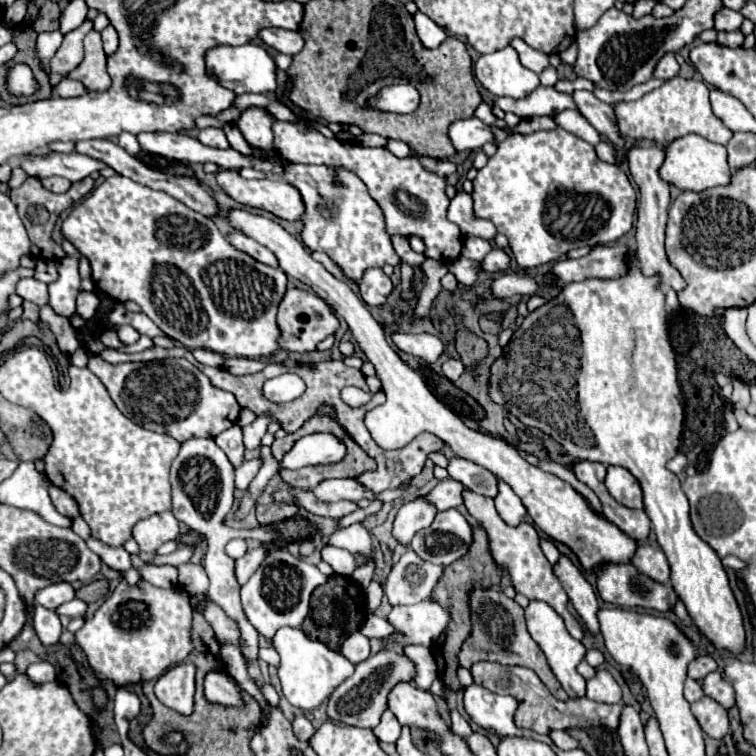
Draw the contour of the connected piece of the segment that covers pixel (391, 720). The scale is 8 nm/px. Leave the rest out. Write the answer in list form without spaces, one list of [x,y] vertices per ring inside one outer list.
[[[386,710],[380,718],[380,724],[374,728],[374,734],[378,736],[378,740],[382,742],[396,742],[398,734],[400,734],[400,722],[396,720],[396,716]]]

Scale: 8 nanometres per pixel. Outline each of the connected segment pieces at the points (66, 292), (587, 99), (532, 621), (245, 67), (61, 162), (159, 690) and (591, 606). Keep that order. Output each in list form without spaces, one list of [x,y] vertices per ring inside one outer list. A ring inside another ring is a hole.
[[[62,238],[62,248],[66,256],[58,262],[58,280],[48,286],[50,290],[50,306],[60,316],[70,316],[76,310],[76,296],[80,292],[80,276],[78,264],[82,254]]]
[[[586,90],[574,92],[572,98],[574,98],[574,102],[576,102],[576,108],[584,114],[584,118],[586,118],[604,138],[608,138],[608,140],[620,150],[620,158],[622,158],[622,162],[624,162],[624,150],[622,150],[622,148],[624,148],[624,138],[620,136],[614,108],[612,108],[610,104],[600,102],[598,98],[594,98],[592,92],[586,92]]]
[[[532,600],[528,604],[528,608],[524,610],[526,614],[526,626],[528,626],[528,632],[530,636],[534,638],[534,642],[540,646],[540,650],[546,654],[546,660],[552,668],[552,672],[556,674],[556,678],[560,680],[562,688],[566,690],[566,694],[570,698],[580,698],[584,696],[584,686],[586,686],[586,680],[576,672],[576,666],[584,660],[584,654],[586,654],[586,648],[582,642],[574,640],[566,626],[564,626],[564,620],[560,618],[560,614],[556,610],[552,610],[552,606],[548,606],[546,602],[540,602],[540,600]]]
[[[256,44],[214,46],[206,52],[204,60],[206,60],[206,74],[214,78],[222,88],[232,90],[234,94],[244,94],[244,92],[266,94],[276,90],[276,64],[262,46]]]
[[[50,152],[50,156],[34,154],[34,156],[24,156],[20,160],[20,166],[28,176],[34,178],[48,178],[48,176],[62,176],[68,178],[70,182],[80,182],[92,172],[98,172],[104,168],[102,162],[96,162],[94,158],[88,158],[84,154],[58,154]]]
[[[190,662],[166,670],[156,680],[156,696],[164,706],[188,716],[192,712],[194,696],[194,690],[190,686]]]
[[[560,554],[558,562],[552,566],[552,570],[554,570],[554,576],[560,580],[562,588],[566,590],[572,606],[576,608],[576,612],[584,620],[584,626],[590,632],[598,634],[598,622],[596,622],[598,600],[596,600],[594,588],[584,578],[582,570],[566,554]]]

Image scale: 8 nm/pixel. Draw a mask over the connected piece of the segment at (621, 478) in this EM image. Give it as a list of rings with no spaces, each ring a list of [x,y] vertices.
[[[608,466],[606,488],[620,504],[628,508],[644,508],[640,482],[622,466]]]

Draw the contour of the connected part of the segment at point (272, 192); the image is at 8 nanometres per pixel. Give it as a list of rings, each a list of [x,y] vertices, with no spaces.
[[[220,170],[216,174],[220,188],[232,196],[238,204],[254,206],[272,212],[284,220],[300,220],[304,214],[304,204],[300,192],[278,178],[244,180],[236,170]]]

